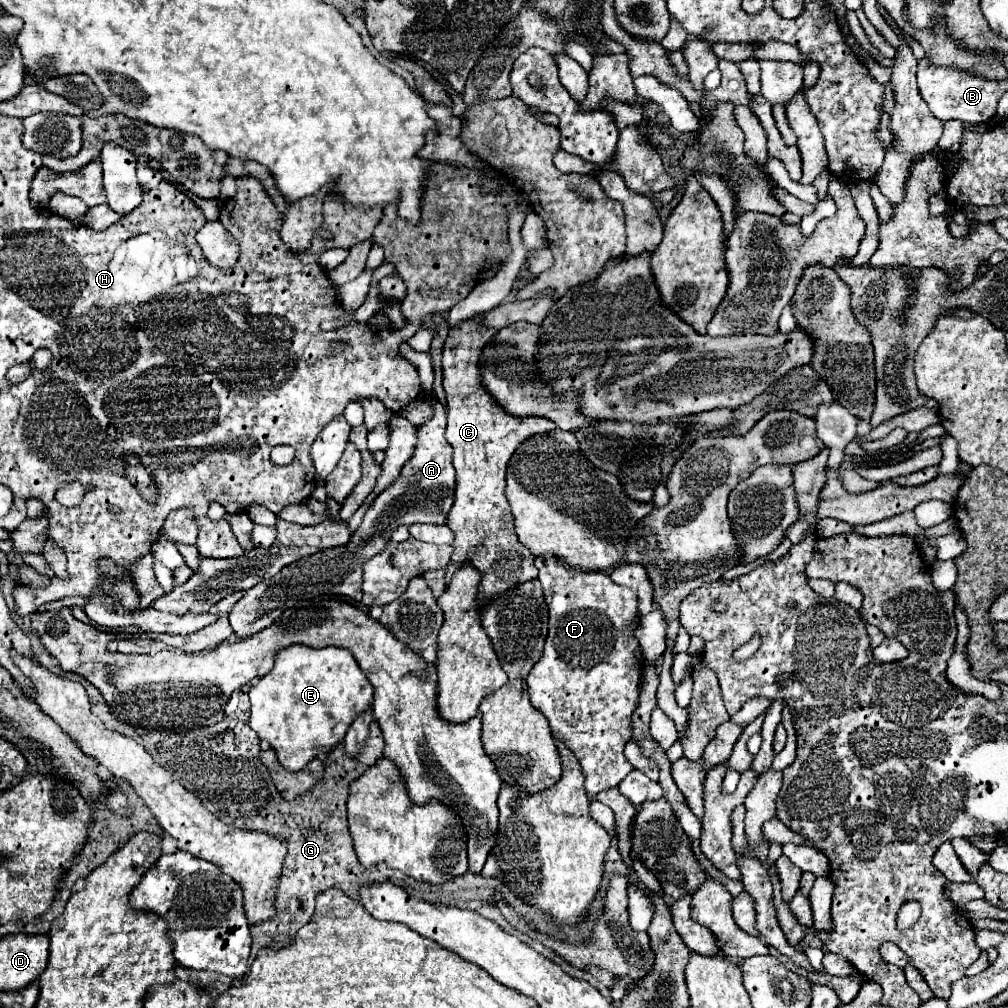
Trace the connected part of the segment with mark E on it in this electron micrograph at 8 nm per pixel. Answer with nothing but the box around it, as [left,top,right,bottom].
[250,646,374,772]

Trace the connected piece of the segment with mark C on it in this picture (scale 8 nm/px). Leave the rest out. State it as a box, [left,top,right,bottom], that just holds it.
[442,316,556,602]

